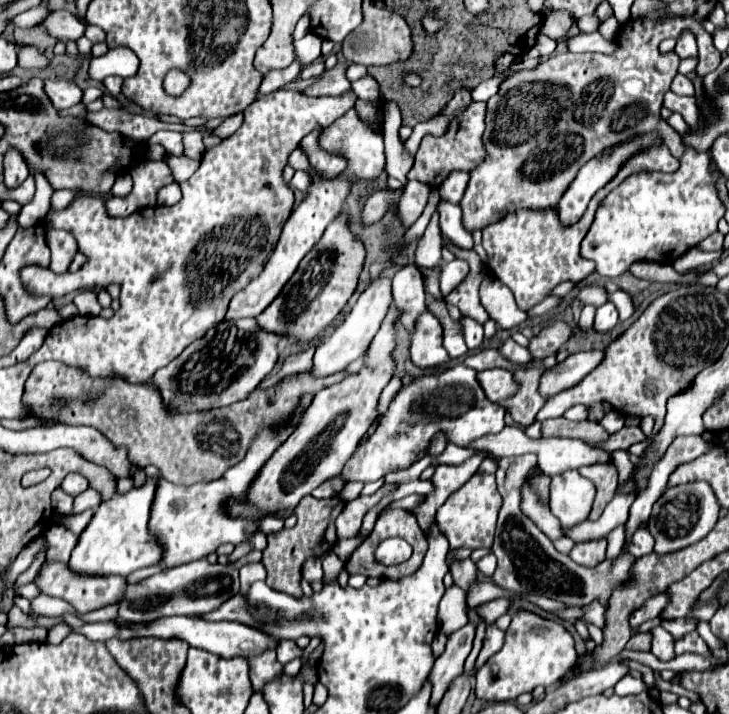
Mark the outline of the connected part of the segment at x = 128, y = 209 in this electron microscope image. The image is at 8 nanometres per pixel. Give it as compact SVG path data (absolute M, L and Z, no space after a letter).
M165 160L140 161L130 167L130 175L134 177L134 189L126 197L110 197L108 209L112 215L126 217L134 211L154 207L156 193L160 187L174 183L170 168Z

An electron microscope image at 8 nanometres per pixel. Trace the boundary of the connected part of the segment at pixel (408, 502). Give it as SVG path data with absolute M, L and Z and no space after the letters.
M413 494L409 495L401 500L391 503L385 509L382 510L381 514L392 508L401 508L407 511L411 511L414 507L416 507L419 503L421 503L425 499L425 495Z

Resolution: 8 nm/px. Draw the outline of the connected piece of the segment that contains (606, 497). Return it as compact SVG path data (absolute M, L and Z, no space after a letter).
M610 463L610 465L590 465L590 467L580 467L578 469L582 477L586 479L592 479L594 485L596 485L596 499L594 499L594 505L592 505L592 511L590 511L590 517L592 521L596 521L604 507L610 503L610 499L614 497L616 493L616 487L618 487L618 471L616 467Z

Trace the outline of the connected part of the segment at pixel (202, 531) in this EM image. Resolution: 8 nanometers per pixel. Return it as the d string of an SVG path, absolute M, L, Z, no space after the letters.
M264 429L258 435L258 441L250 445L250 453L246 455L246 459L228 469L220 479L208 483L194 483L190 487L172 485L166 479L158 479L148 527L156 543L162 547L162 563L166 567L176 567L192 559L202 559L214 553L222 543L240 545L248 533L258 529L256 521L240 521L228 517L228 513L222 509L222 501L226 501L228 495L242 497L246 493L246 485L250 485L250 481L254 479L254 473L258 473L258 469L266 463L266 459L290 433L292 429L284 431Z

